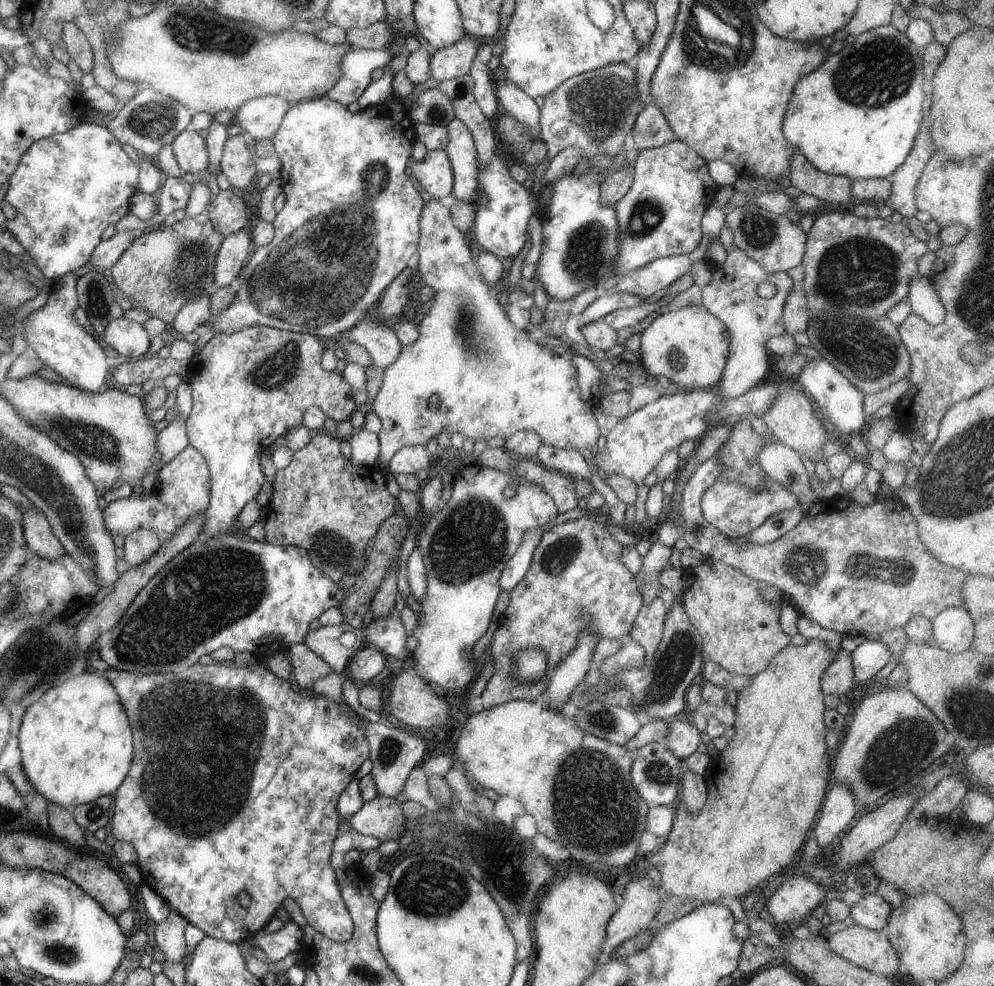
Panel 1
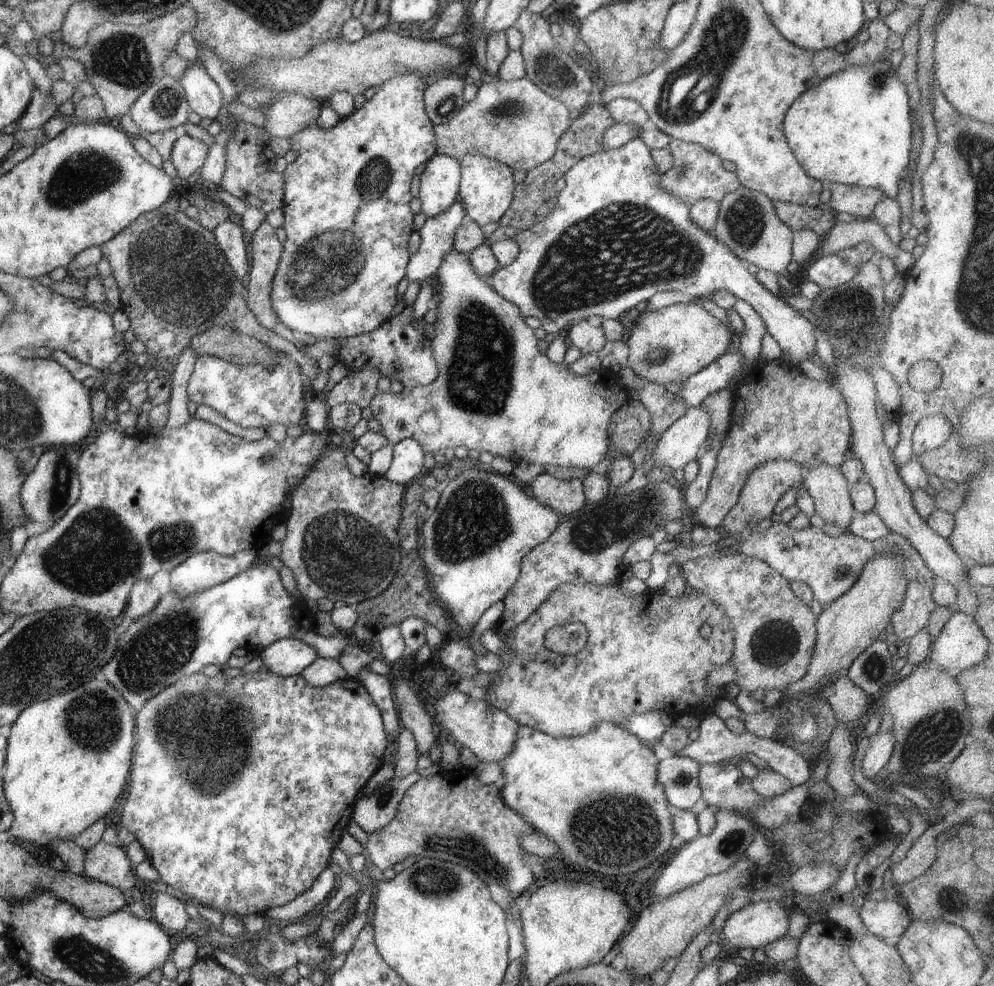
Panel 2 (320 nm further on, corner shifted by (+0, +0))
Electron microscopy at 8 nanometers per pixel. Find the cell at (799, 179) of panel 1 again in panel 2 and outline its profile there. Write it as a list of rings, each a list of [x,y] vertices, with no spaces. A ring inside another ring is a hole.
[[[840,183],[826,184],[831,190],[829,204],[835,214],[848,212],[857,218],[870,219],[876,205],[885,197],[883,190]]]

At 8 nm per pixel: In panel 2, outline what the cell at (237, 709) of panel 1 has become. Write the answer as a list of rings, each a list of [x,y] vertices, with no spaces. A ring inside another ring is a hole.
[[[268,670],[255,673],[242,673],[234,678],[225,676],[223,672],[213,678],[203,673],[188,675],[173,685],[166,687],[156,696],[153,696],[139,710],[136,715],[136,728],[140,728],[140,736],[136,736],[136,764],[132,764],[131,766],[132,780],[129,780],[128,792],[125,794],[126,798],[124,798],[124,802],[122,802],[121,824],[134,834],[136,840],[143,846],[148,860],[152,863],[152,866],[156,868],[158,874],[160,874],[160,882],[162,882],[162,884],[172,886],[172,888],[180,890],[180,892],[187,894],[191,898],[196,898],[196,900],[204,903],[203,906],[216,909],[223,914],[232,911],[242,918],[247,914],[254,913],[264,915],[265,912],[272,907],[282,906],[312,888],[319,874],[331,863],[330,854],[337,850],[336,846],[342,834],[347,831],[348,824],[350,824],[353,818],[354,802],[356,802],[358,794],[360,794],[366,786],[370,777],[380,768],[382,757],[384,756],[384,752],[386,752],[386,744],[388,744],[388,740],[386,739],[388,736],[384,731],[384,725],[382,723],[382,714],[378,707],[376,707],[370,694],[365,690],[365,686],[357,678],[346,678],[323,687],[313,687],[306,682],[306,679],[302,675],[281,677]]]

